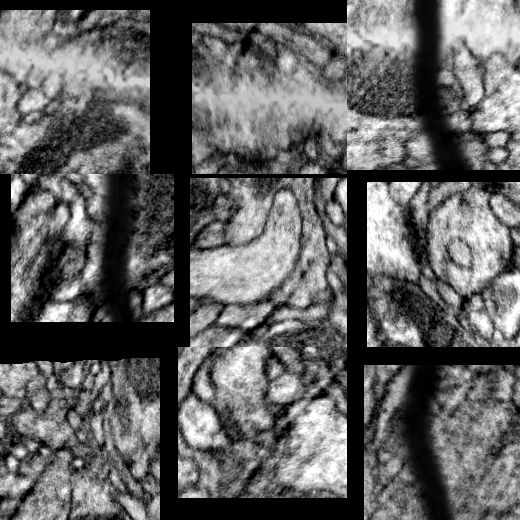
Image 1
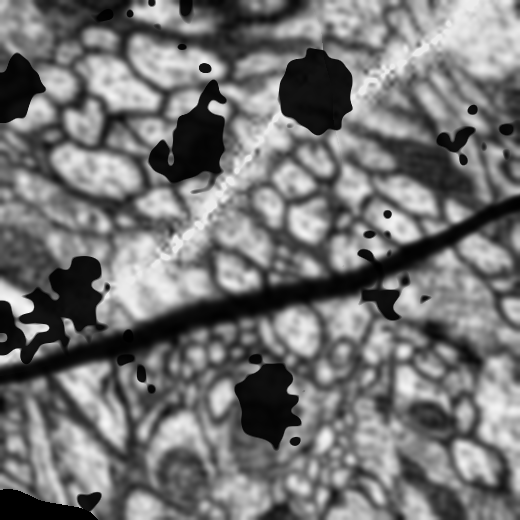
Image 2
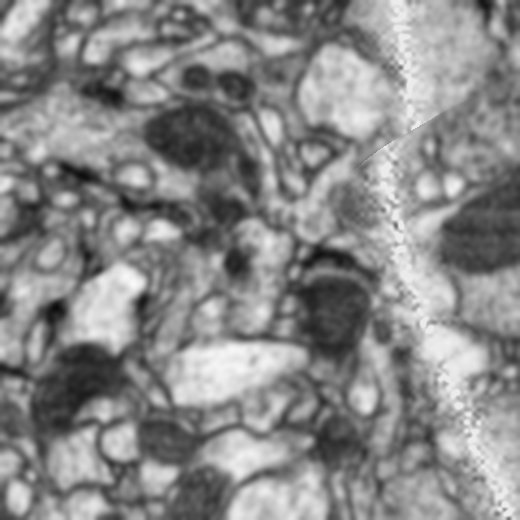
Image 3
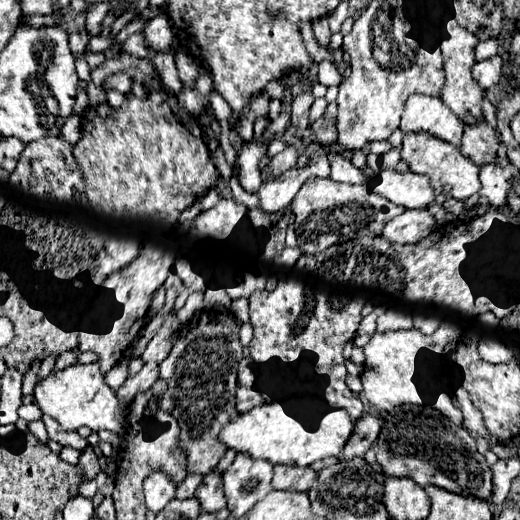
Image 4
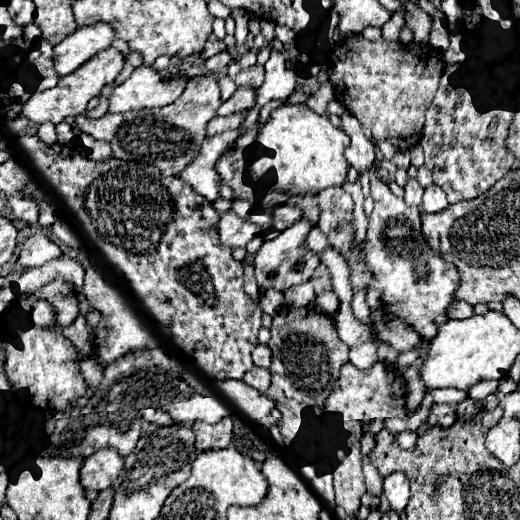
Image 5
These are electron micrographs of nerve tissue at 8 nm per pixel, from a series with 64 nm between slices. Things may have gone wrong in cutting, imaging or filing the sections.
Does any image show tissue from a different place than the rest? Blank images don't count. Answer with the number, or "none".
2

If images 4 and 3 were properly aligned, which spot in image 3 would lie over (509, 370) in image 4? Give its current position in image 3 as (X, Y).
(28, 277)

